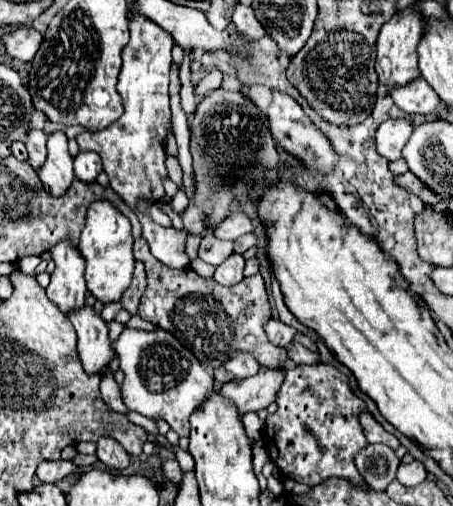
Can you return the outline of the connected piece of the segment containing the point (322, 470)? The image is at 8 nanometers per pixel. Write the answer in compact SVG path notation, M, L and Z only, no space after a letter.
M324 363L286 369L276 405L278 411L266 419L264 445L284 477L292 477L310 487L328 477L344 477L354 485L364 483L354 465L354 453L368 445L358 423L358 413L366 405L352 393L348 377L342 371Z

